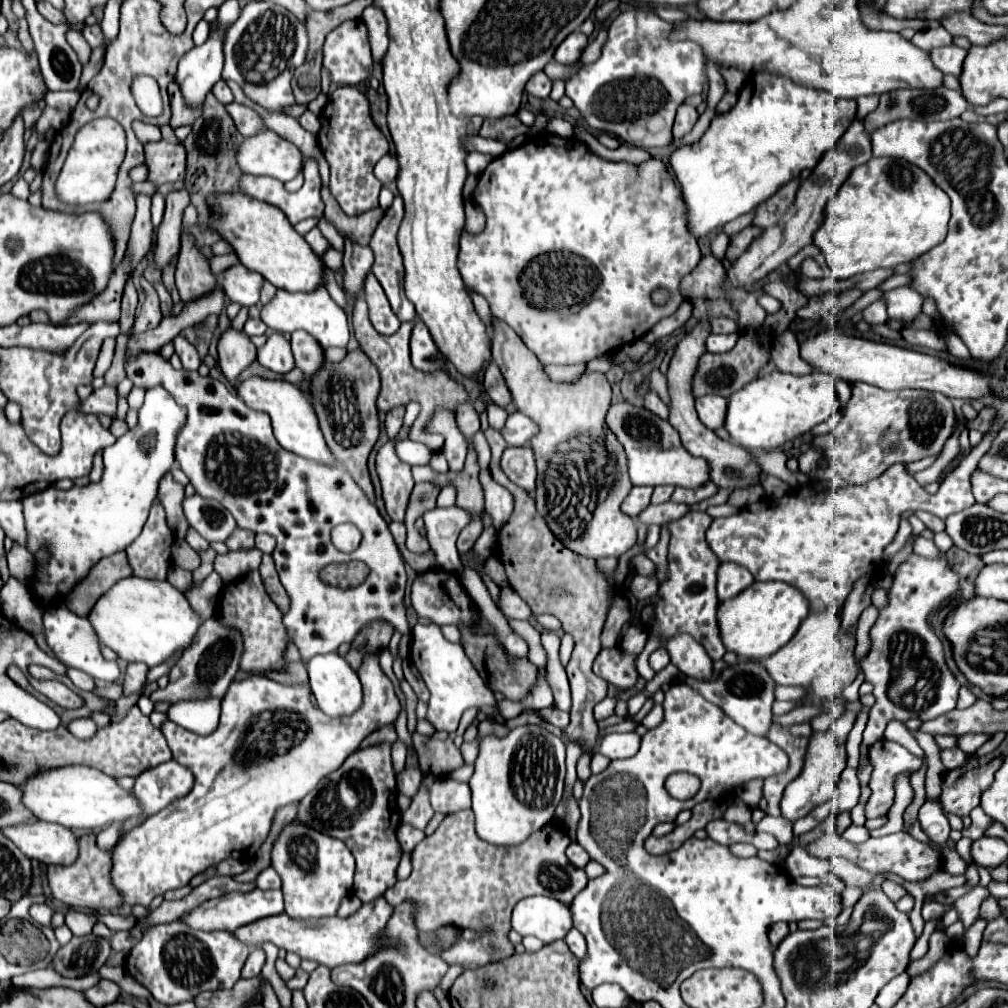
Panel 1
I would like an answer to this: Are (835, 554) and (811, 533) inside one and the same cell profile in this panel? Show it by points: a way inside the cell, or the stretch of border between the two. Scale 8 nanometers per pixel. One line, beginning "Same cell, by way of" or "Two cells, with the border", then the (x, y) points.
Same cell, by way of (817, 549)

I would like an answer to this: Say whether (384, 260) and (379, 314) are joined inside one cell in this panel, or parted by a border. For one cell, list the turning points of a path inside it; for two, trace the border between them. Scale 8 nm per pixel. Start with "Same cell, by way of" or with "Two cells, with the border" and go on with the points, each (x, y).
Two cells, with the border (371, 272), (379, 281), (381, 287), (383, 287), (395, 315), (402, 322)

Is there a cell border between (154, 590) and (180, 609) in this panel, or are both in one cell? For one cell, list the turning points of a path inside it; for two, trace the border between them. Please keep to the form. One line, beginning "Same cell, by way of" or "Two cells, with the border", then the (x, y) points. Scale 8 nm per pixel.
Same cell, by way of (166, 604)

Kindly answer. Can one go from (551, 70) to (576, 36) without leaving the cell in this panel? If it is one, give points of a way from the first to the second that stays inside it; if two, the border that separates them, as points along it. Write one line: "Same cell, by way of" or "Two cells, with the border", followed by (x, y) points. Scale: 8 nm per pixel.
Two cells, with the border (554, 60), (557, 63), (560, 63), (564, 66), (578, 64)

